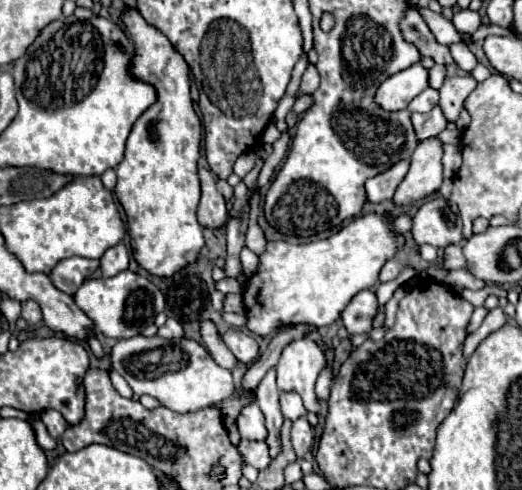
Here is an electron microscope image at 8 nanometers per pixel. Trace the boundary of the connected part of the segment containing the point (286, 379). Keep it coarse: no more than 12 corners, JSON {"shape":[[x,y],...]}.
{"shape":[[303,337],[277,363],[281,391],[301,395],[305,409],[321,413],[315,381],[325,353]]}

